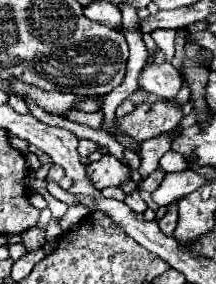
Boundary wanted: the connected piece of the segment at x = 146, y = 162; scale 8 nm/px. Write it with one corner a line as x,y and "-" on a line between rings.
167,134
157,136
157,138
149,138
145,142
141,142
141,166
139,166
139,174
143,178
147,178
153,170
159,168
159,158
171,150
173,138

